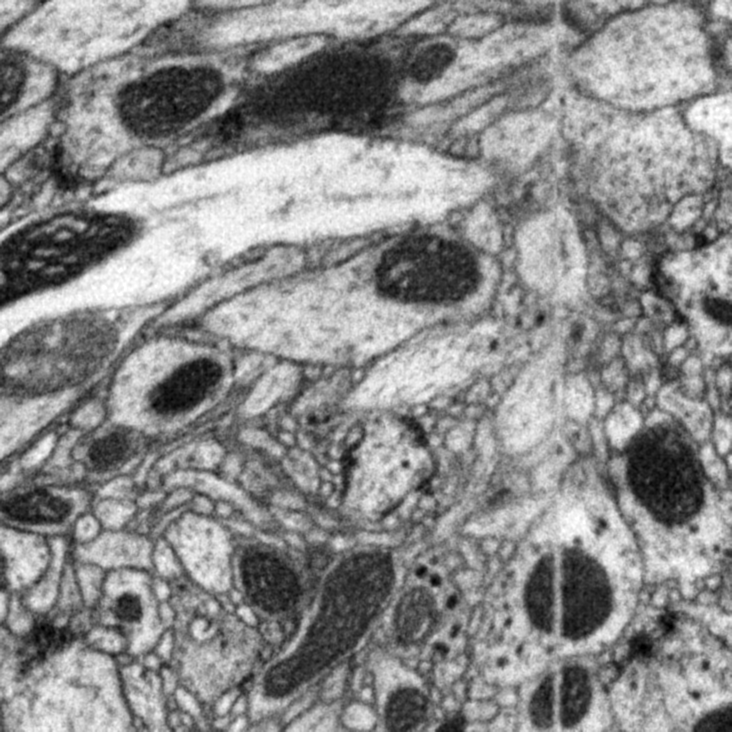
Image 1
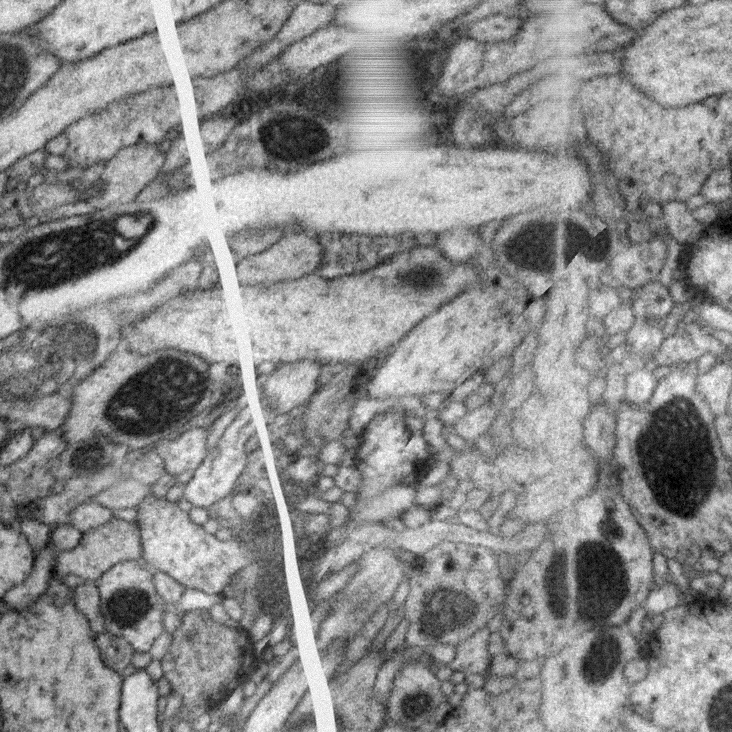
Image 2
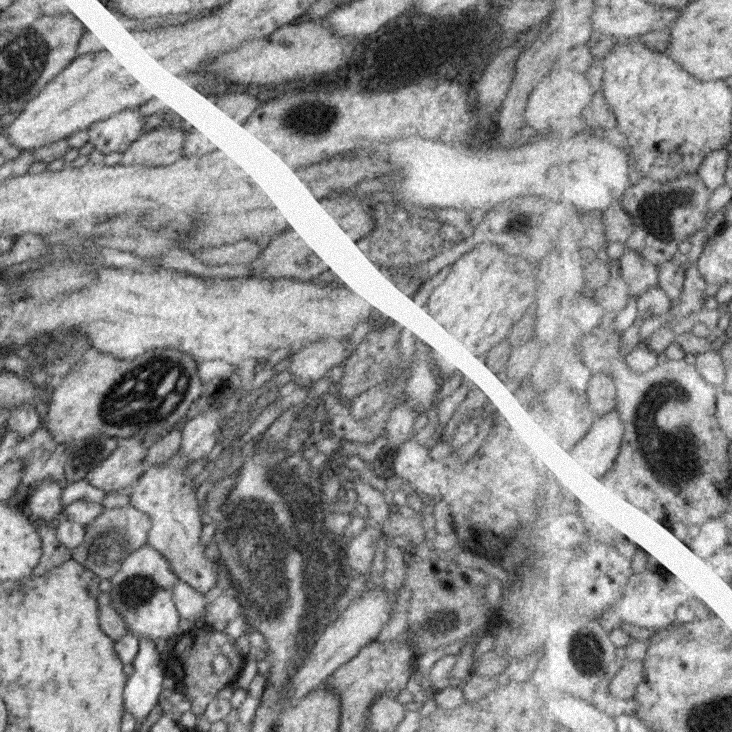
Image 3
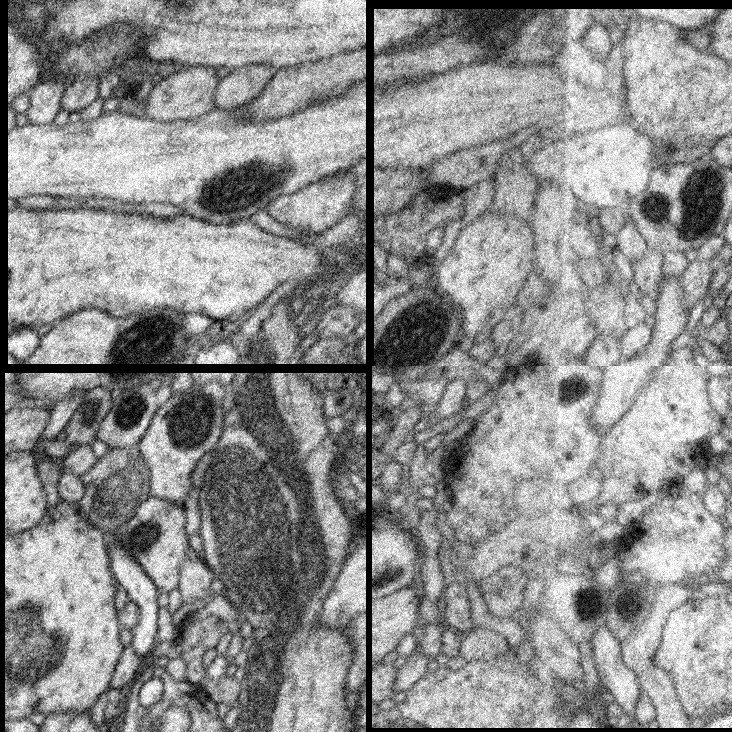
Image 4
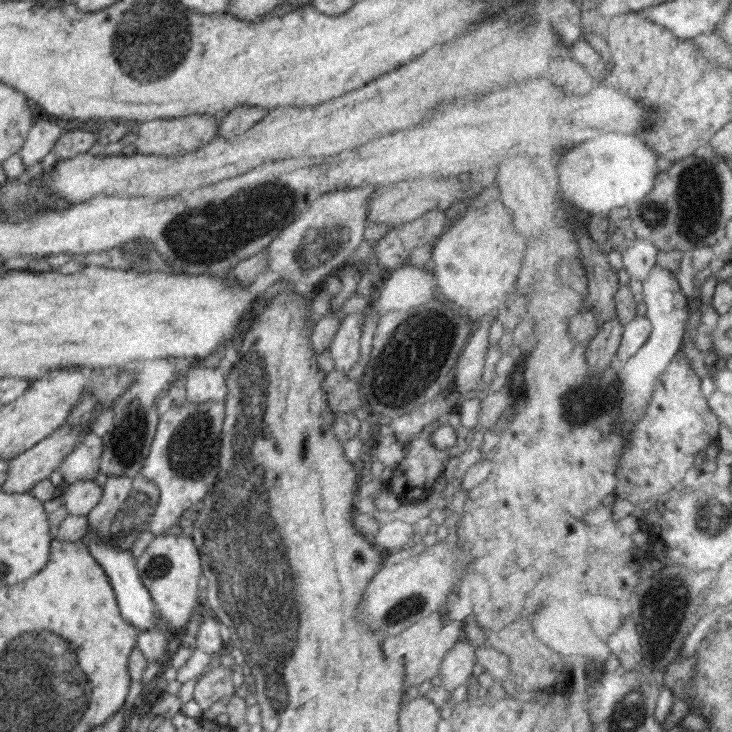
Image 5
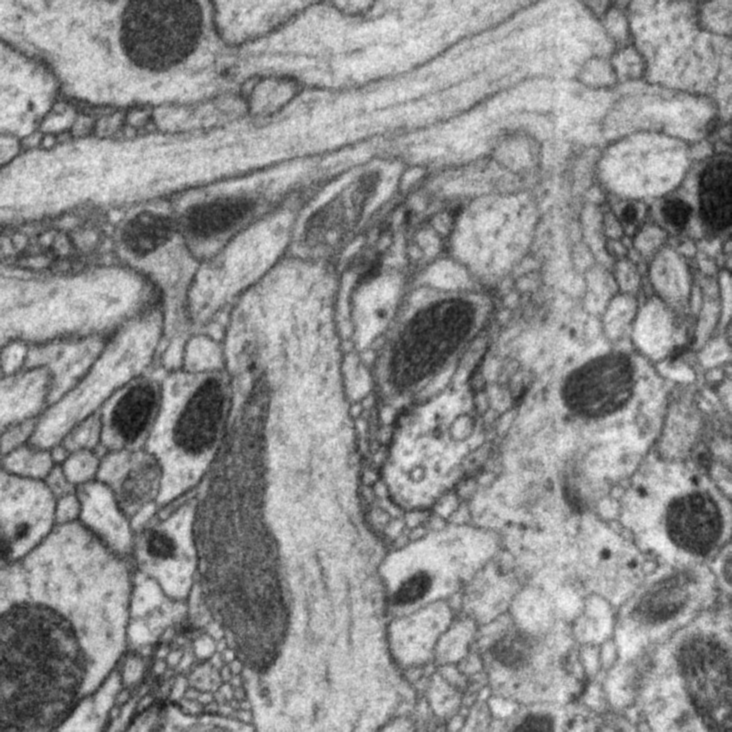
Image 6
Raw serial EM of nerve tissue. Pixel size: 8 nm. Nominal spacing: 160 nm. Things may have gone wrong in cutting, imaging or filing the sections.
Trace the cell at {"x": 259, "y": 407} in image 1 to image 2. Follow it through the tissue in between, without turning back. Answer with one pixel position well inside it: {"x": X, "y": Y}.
{"x": 292, "y": 384}

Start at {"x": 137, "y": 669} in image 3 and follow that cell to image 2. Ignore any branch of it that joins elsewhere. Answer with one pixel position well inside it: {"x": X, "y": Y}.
{"x": 138, "y": 706}

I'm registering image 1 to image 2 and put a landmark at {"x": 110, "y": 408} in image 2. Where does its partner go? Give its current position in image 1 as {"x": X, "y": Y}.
{"x": 126, "y": 398}

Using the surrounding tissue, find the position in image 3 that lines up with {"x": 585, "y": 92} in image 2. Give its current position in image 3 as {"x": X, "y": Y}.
{"x": 586, "y": 79}

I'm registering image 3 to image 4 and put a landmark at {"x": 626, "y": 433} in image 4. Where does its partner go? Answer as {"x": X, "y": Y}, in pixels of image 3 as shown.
{"x": 637, "y": 448}

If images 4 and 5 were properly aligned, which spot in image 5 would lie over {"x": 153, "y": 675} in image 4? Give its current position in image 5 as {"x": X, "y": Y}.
{"x": 170, "y": 716}

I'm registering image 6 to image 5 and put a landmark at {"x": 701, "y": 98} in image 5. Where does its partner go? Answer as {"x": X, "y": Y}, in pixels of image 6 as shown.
{"x": 711, "y": 100}

